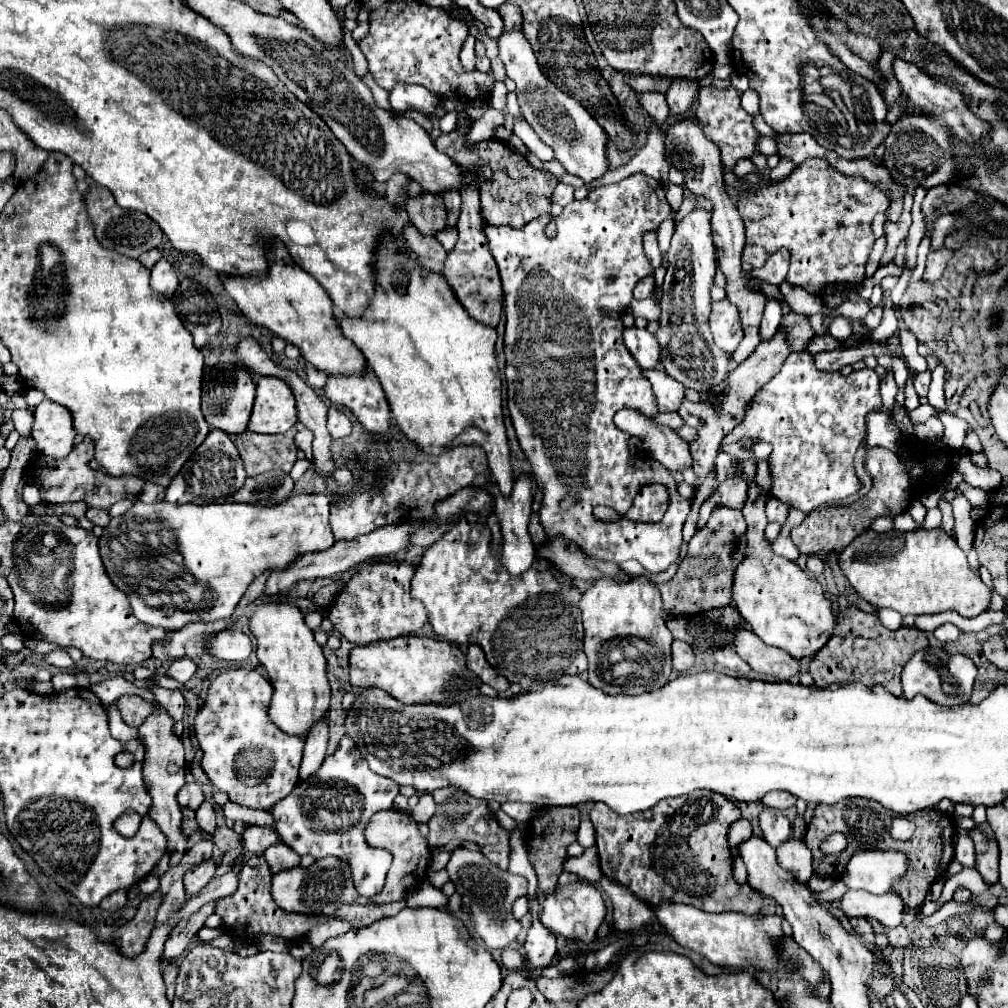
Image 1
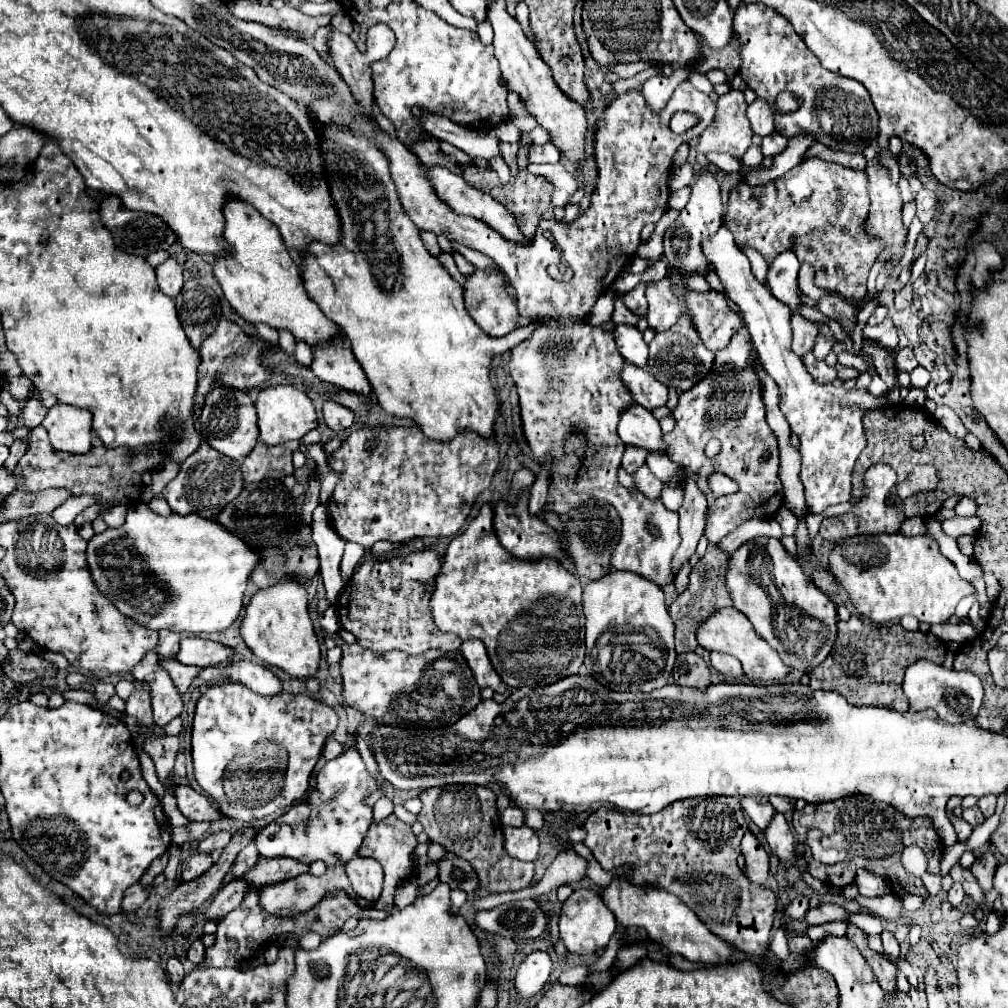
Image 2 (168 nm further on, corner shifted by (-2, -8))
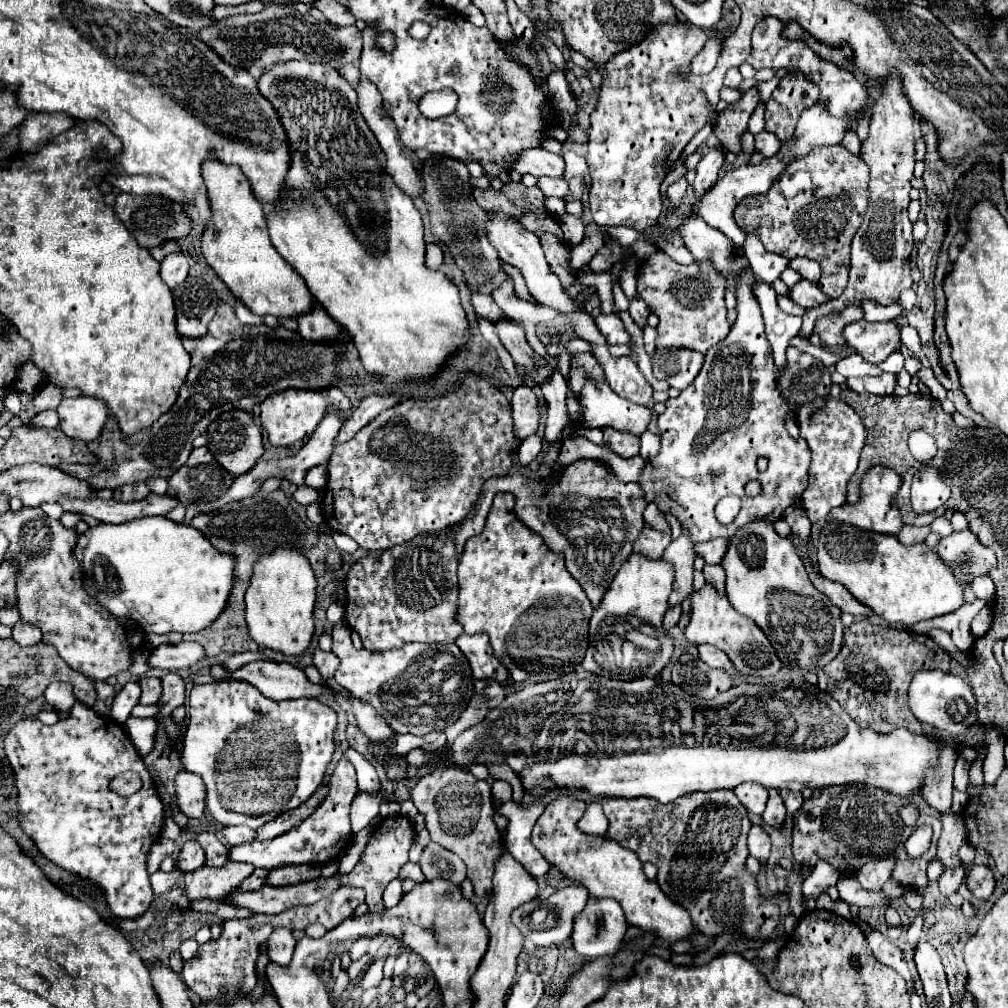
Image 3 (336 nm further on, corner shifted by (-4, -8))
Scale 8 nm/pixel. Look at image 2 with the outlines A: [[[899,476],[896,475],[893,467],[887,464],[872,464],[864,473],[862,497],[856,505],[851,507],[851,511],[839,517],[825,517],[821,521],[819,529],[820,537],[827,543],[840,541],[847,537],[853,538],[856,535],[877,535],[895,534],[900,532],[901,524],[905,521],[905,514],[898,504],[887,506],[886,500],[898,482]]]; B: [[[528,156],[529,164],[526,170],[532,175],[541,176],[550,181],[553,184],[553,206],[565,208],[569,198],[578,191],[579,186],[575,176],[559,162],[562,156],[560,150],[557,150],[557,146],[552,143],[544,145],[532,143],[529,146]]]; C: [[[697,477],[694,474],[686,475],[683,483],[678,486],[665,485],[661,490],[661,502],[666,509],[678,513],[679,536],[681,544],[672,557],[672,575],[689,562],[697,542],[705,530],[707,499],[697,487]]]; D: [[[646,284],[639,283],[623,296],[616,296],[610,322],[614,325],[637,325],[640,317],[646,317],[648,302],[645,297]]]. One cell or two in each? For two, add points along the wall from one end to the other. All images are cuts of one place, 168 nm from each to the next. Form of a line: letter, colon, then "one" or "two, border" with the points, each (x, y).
A: one
B: two, border (559, 163), (544, 163), (529, 164)
C: two, border (683, 483), (684, 494), (678, 511)
D: two, border (620, 296), (619, 298), (624, 305), (638, 318)

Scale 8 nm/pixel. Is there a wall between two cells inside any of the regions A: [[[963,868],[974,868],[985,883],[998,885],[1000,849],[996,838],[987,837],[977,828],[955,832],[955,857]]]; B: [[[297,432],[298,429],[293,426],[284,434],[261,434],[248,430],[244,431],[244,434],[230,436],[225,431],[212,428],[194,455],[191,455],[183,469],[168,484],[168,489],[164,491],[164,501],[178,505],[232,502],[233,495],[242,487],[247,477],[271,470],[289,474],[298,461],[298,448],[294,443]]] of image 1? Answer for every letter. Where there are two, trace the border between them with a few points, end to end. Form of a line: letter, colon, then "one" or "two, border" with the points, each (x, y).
A: two, border (968, 831), (967, 834), (972, 840), (974, 850), (974, 868)
B: two, border (232, 436), (232, 442), (248, 476)

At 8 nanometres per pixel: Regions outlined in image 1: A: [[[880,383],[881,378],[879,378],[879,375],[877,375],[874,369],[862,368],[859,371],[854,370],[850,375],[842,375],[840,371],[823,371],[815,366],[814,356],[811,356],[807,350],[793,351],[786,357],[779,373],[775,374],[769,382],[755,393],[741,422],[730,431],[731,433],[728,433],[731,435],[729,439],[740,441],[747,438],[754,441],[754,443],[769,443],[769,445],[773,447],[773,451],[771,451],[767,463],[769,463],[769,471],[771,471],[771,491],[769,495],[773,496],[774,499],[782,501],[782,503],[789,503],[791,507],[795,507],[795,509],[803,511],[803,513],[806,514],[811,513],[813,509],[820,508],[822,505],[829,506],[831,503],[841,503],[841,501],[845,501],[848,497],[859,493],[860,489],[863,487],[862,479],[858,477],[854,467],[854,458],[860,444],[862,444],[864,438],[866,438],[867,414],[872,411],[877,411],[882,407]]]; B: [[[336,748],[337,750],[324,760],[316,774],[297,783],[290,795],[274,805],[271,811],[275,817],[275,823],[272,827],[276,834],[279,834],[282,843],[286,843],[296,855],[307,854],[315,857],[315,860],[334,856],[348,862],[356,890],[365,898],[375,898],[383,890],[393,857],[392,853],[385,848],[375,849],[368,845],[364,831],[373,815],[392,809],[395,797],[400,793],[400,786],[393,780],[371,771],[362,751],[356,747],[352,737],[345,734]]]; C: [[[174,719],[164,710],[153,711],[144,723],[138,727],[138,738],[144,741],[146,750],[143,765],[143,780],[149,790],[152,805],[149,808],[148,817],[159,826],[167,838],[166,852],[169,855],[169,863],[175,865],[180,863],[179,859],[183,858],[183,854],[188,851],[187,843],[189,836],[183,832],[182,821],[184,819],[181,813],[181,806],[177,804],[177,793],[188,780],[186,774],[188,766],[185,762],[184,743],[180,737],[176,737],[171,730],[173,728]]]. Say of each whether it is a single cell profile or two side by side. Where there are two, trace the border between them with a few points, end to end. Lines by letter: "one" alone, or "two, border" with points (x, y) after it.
A: one
B: one
C: one

